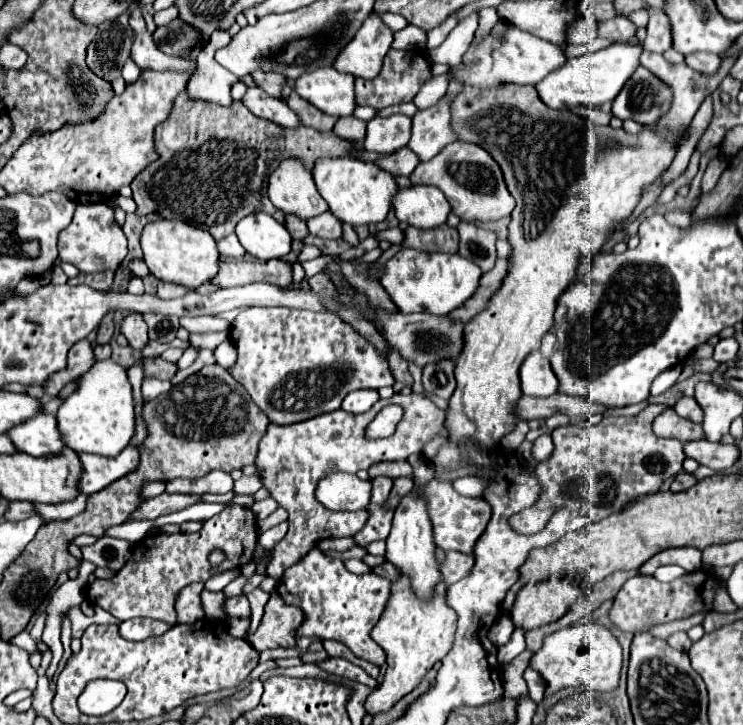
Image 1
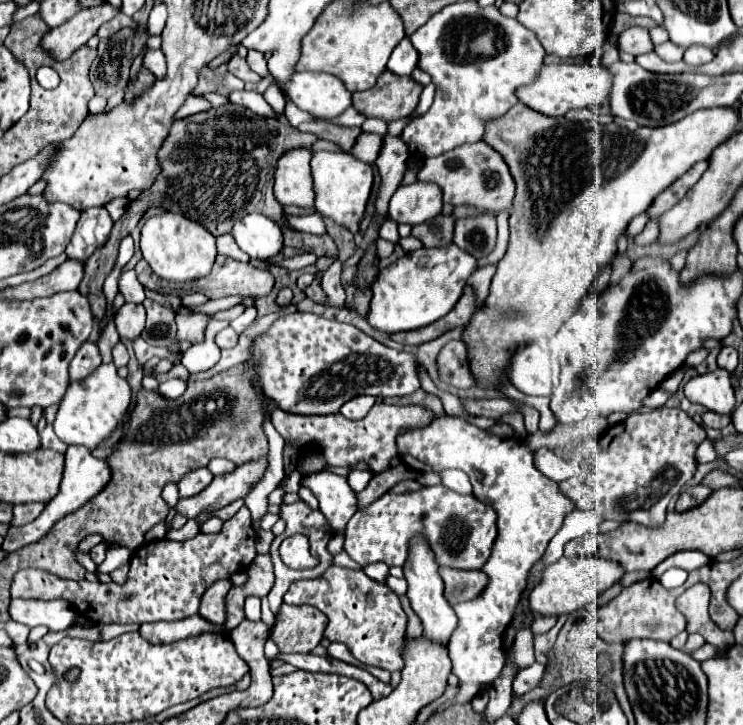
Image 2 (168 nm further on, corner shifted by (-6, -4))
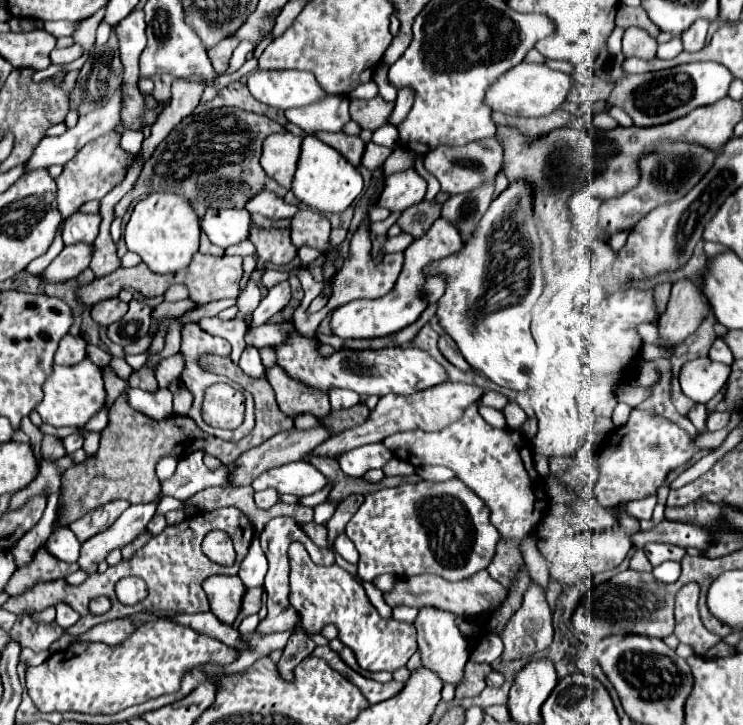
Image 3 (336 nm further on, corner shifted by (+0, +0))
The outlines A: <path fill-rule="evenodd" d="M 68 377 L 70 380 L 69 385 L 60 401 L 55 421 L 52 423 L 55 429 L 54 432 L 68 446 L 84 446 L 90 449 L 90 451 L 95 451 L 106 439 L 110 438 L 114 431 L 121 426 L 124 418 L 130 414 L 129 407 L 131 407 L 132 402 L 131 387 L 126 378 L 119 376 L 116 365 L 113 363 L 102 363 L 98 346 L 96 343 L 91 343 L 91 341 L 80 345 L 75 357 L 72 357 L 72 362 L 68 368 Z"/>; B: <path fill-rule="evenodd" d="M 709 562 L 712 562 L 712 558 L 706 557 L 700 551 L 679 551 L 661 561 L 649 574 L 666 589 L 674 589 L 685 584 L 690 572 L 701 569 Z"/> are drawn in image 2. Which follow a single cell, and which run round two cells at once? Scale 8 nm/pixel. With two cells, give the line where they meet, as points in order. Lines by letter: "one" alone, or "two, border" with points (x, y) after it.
A: two, border (101, 361), (98, 367), (89, 375), (70, 382)
B: two, border (689, 572), (683, 568), (671, 567), (658, 580)

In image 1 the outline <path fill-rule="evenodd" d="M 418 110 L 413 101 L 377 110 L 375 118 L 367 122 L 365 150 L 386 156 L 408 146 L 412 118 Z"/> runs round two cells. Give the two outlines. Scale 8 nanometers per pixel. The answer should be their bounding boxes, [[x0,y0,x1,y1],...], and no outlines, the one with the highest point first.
[[375,102,419,118],[364,115,412,155]]

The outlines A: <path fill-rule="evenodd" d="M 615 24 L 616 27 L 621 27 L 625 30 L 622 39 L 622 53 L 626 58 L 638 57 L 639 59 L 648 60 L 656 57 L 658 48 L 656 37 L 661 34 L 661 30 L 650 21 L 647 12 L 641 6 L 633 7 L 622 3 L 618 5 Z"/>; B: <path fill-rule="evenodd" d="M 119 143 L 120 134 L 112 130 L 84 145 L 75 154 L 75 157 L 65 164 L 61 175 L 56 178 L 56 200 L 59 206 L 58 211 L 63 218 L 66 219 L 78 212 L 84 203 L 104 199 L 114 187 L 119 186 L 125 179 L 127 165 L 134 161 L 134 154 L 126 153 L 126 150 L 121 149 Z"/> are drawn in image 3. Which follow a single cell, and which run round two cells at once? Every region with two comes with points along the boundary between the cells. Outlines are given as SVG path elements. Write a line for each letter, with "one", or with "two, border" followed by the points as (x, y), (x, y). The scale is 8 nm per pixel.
A: two, border (625, 30), (629, 26), (639, 26), (655, 38)
B: one

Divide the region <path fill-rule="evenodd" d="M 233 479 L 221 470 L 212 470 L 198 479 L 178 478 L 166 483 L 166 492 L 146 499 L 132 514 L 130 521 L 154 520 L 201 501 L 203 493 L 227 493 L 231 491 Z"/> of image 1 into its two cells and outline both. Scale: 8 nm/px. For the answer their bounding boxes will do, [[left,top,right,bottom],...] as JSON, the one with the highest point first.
[[166,470,233,494],[130,492,202,521]]

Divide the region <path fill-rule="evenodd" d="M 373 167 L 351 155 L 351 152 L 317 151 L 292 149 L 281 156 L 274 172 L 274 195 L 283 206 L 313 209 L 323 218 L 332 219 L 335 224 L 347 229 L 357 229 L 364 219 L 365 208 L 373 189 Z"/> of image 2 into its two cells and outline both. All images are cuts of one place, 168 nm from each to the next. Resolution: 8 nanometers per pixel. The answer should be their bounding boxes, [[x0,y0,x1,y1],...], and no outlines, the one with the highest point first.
[[274,149,315,211],[311,151,373,229]]

